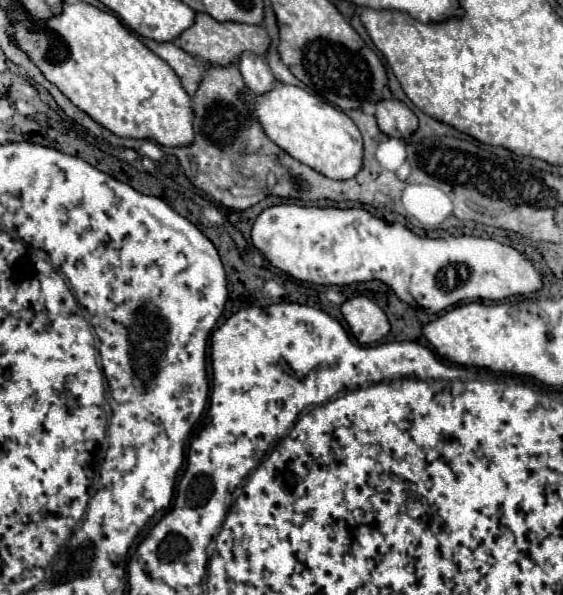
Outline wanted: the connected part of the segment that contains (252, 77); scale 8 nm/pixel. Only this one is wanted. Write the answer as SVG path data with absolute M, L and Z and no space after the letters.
M245 52L239 58L239 70L243 74L243 80L245 80L247 88L249 88L249 92L255 94L255 96L267 94L277 84L277 80L275 80L269 64L265 62L265 58L255 56L251 52Z

